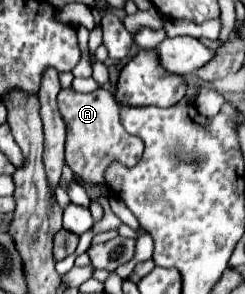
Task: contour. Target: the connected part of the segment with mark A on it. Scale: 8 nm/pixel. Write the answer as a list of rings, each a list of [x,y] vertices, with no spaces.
[[[73,87],[61,89],[57,95],[59,113],[67,125],[67,145],[65,145],[65,163],[71,167],[75,179],[85,185],[99,185],[105,191],[105,197],[111,197],[111,191],[105,181],[105,171],[111,163],[121,163],[125,167],[137,165],[143,153],[143,141],[125,131],[119,119],[119,107],[115,105],[113,95],[99,87],[93,93],[77,93]]]

